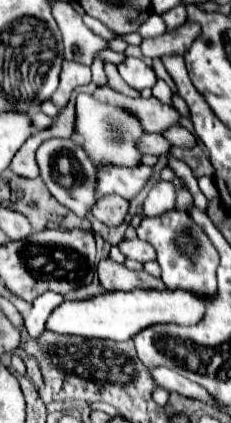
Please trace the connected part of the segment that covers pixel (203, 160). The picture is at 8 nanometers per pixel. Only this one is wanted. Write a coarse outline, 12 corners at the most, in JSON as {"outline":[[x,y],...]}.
{"outline":[[200,146],[178,148],[168,154],[186,162],[196,178],[214,176],[208,156]]}

